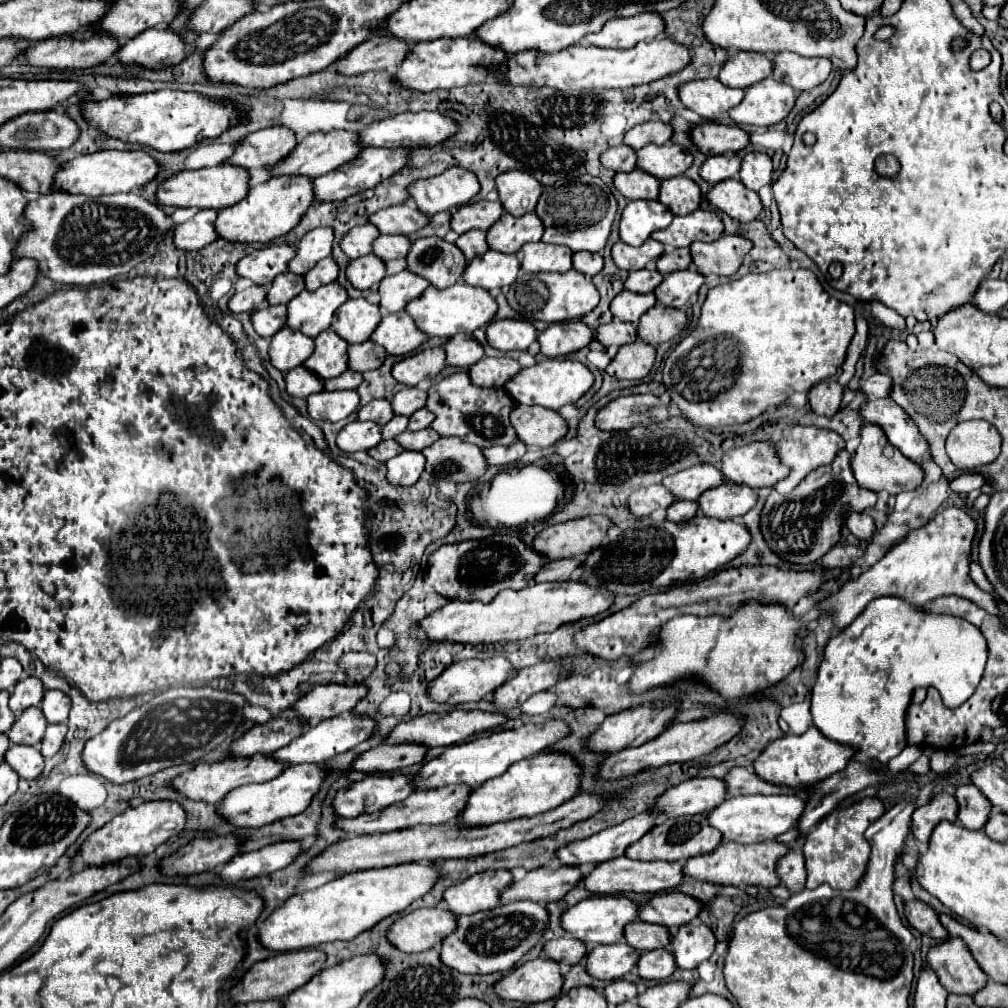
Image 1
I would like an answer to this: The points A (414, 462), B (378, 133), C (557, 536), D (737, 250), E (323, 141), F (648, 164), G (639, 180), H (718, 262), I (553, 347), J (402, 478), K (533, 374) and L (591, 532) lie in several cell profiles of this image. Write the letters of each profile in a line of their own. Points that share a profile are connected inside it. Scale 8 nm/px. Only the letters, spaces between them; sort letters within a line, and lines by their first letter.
A J
B
C L
D H
E
F
G
I
K

